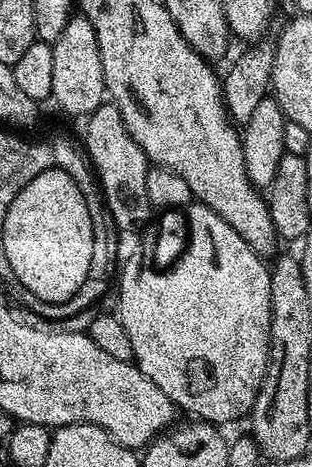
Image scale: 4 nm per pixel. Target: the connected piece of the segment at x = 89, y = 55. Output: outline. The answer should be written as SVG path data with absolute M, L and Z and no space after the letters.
M71 16L64 32L53 42L52 92L50 98L66 114L88 116L104 105L107 97L104 64L100 64L100 48L96 44L96 28L81 16Z

